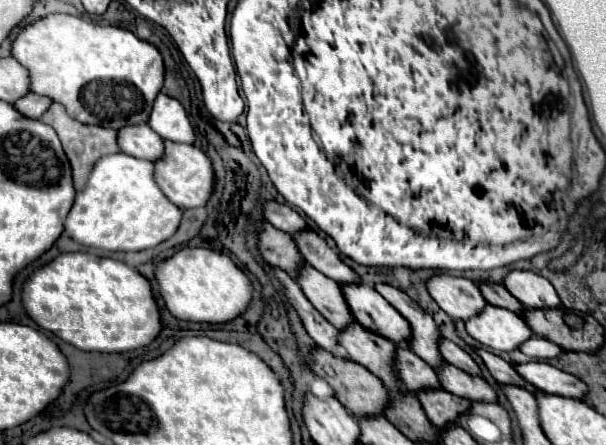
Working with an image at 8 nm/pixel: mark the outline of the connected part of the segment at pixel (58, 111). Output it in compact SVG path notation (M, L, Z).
M54 103L44 115L42 115L42 121L46 125L52 125L56 129L56 133L60 135L60 141L64 145L64 151L72 163L72 173L74 173L74 183L76 183L76 189L84 189L86 181L88 181L88 173L92 173L92 165L96 165L96 161L104 155L112 155L112 153L118 153L120 147L118 147L118 141L116 141L116 131L114 129L104 129L100 125L84 125L72 117L68 117L64 105L60 103Z

